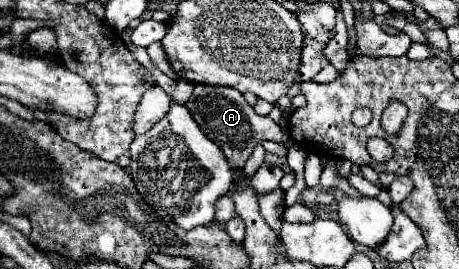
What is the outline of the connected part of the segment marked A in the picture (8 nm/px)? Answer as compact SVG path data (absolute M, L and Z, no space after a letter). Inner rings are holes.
M196 84L194 94L186 106L196 124L202 128L202 132L226 154L233 170L242 169L250 157L250 145L246 144L251 138L256 140L256 146L262 140L272 140L276 144L286 144L286 146L294 144L294 140L286 132L282 132L282 128L276 122L272 122L268 116L258 116L252 110L252 106L244 100L244 96L234 88Z

